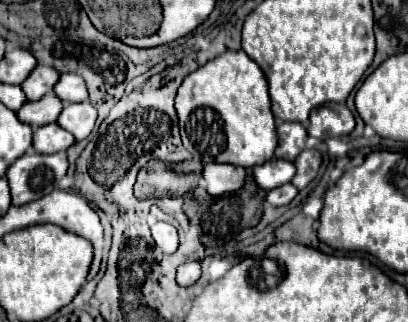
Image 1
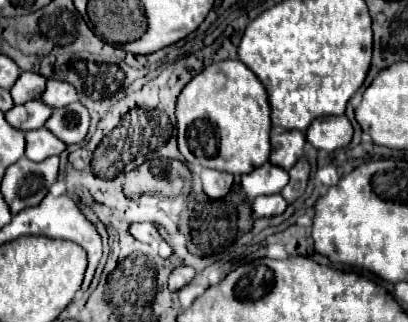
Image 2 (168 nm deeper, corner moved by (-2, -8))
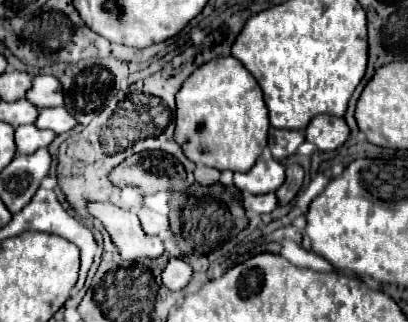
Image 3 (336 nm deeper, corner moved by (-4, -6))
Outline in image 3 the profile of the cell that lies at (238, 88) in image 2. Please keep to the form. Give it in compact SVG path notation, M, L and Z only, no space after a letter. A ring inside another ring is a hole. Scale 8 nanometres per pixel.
M213 58L199 66L183 82L175 100L175 142L191 162L217 170L245 172L267 146L269 110L263 102L263 92L237 58Z

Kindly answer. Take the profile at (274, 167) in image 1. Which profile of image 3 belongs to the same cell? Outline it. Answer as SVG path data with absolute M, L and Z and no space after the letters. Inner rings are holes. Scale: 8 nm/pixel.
M268 148L263 150L249 172L235 174L235 186L249 194L275 192L285 182L285 166L275 160Z

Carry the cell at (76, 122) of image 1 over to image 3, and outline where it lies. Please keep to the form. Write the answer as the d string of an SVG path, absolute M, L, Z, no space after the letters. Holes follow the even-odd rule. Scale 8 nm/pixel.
M63 106L61 108L41 108L35 120L37 128L47 128L47 130L53 130L55 134L69 132L75 124L77 120Z

